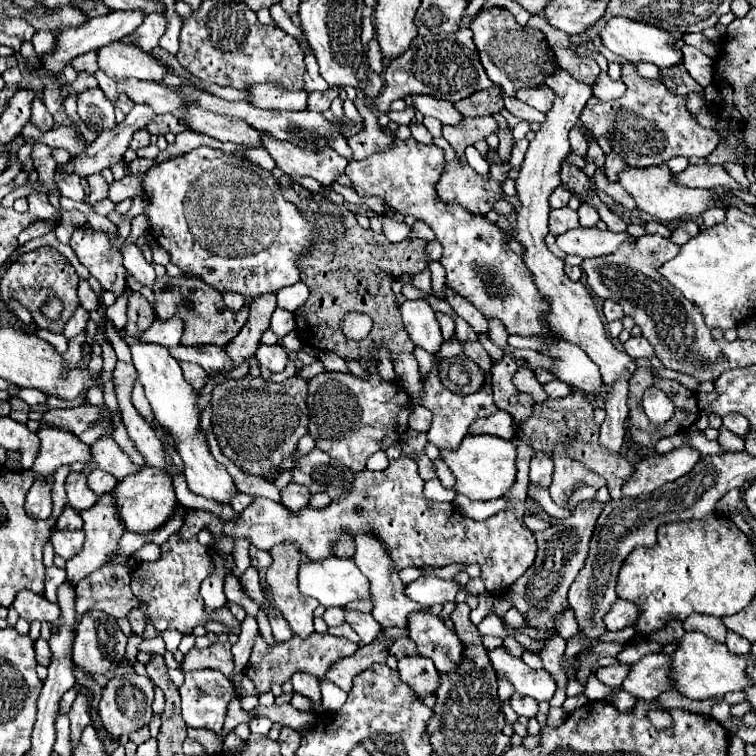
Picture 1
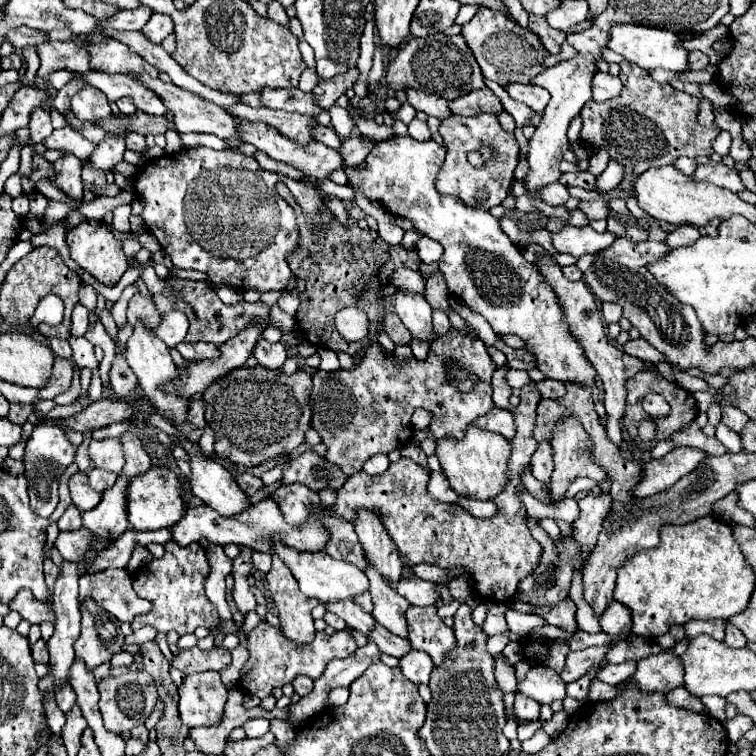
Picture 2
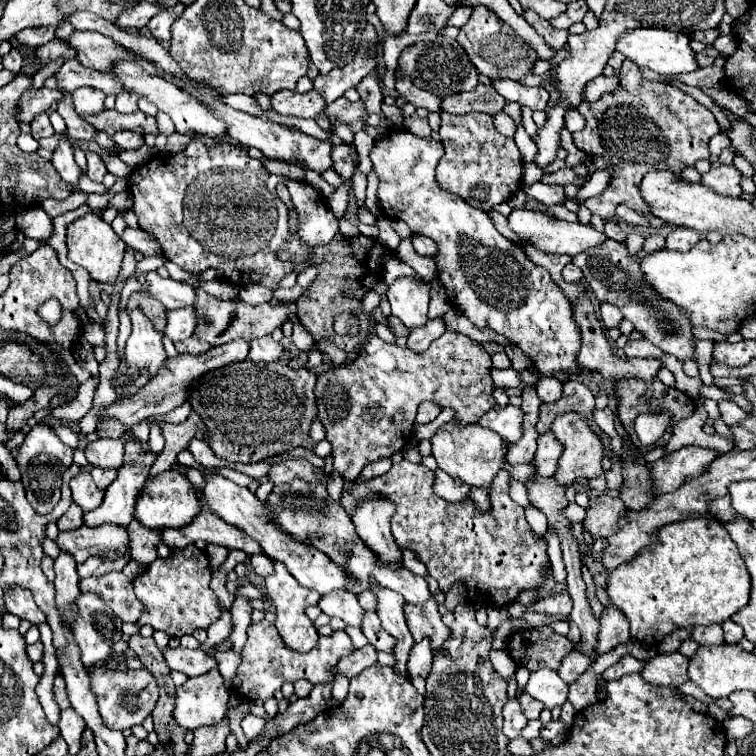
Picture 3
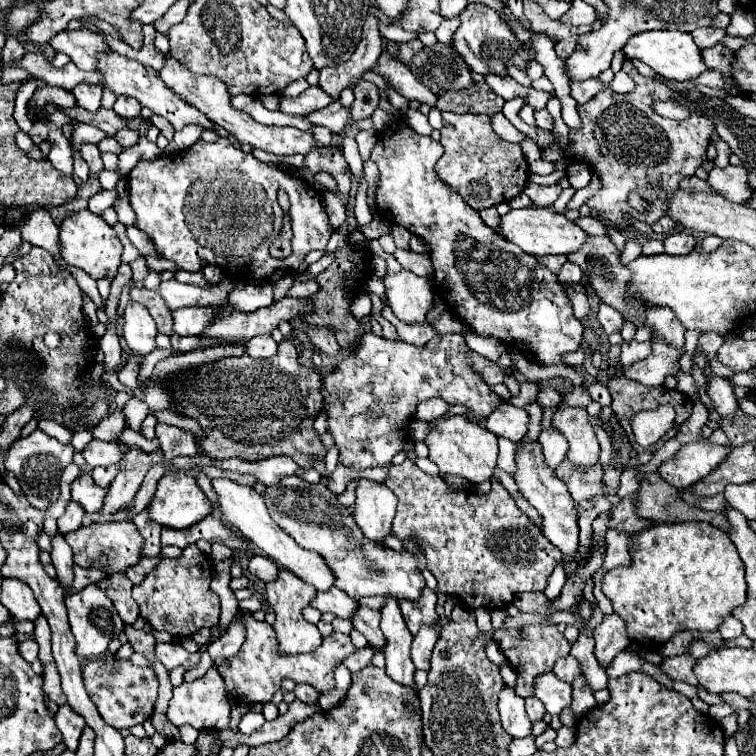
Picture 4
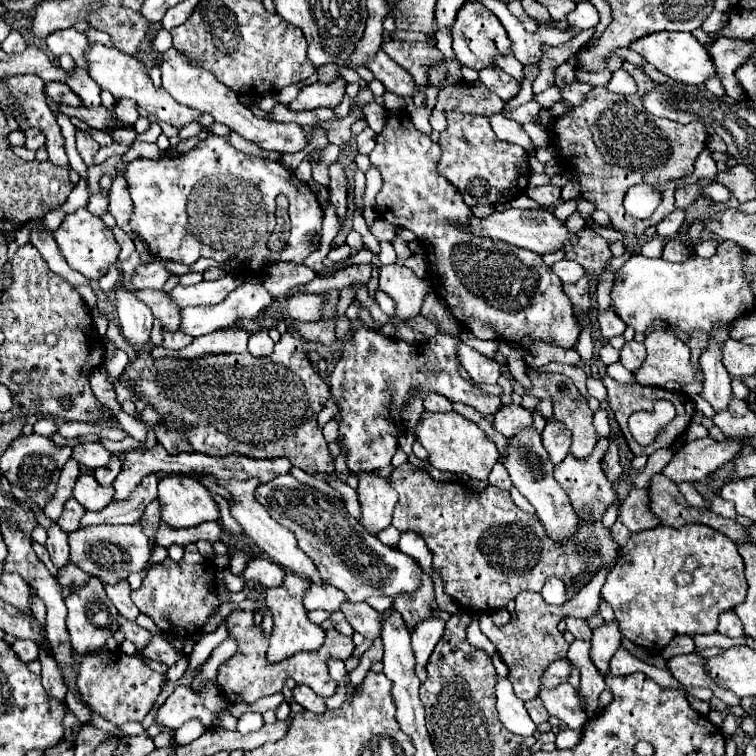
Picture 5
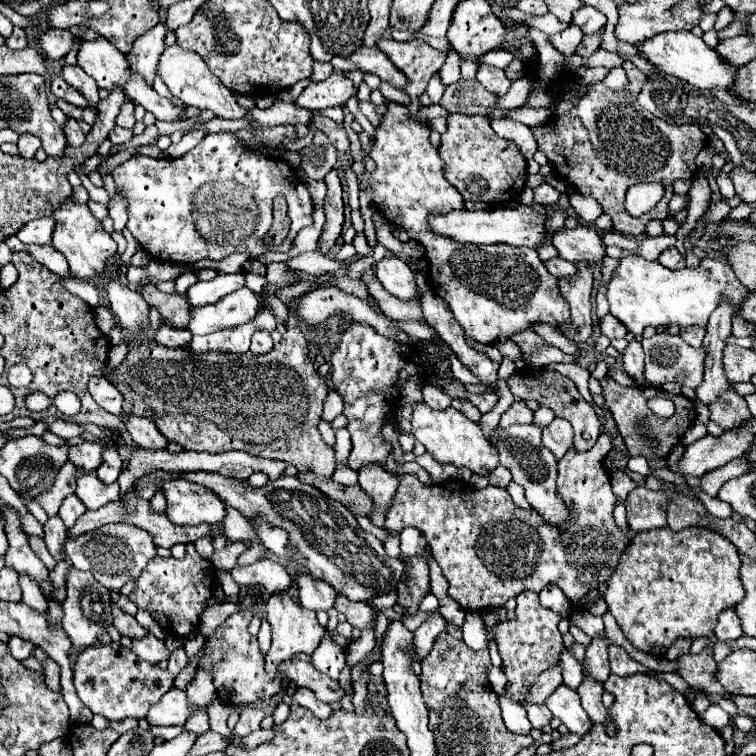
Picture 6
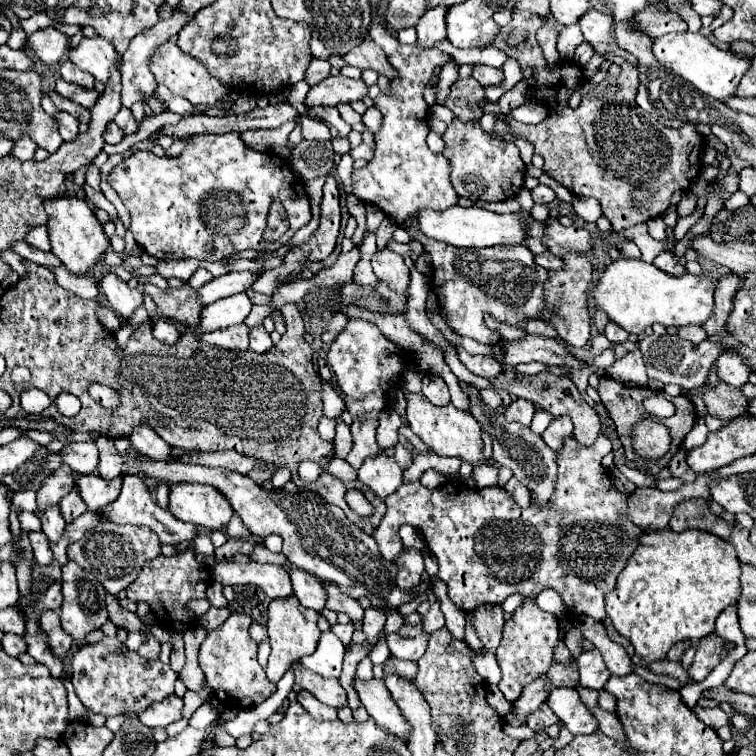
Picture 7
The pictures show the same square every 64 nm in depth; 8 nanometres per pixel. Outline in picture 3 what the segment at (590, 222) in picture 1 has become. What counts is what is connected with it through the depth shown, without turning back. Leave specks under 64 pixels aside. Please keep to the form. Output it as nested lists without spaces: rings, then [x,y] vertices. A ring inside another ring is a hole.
[[[630,60],[622,64],[622,86],[616,92],[600,96],[596,102],[582,102],[578,112],[584,116],[586,128],[572,134],[576,148],[586,156],[606,158],[608,170],[612,172],[608,188],[586,200],[586,208],[602,220],[612,220],[618,204],[626,204],[640,216],[650,218],[652,210],[640,196],[642,178],[652,170],[668,170],[680,176],[686,166],[710,158],[708,140],[720,132],[708,108],[670,84],[642,78],[638,66]]]

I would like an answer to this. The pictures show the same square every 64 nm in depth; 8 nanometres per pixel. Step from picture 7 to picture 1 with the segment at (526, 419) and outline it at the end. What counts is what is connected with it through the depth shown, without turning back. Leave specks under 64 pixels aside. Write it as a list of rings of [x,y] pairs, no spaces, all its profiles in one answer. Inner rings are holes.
[[[496,410],[492,416],[476,420],[468,432],[470,434],[492,434],[492,436],[510,440],[514,436],[514,420],[508,412]]]

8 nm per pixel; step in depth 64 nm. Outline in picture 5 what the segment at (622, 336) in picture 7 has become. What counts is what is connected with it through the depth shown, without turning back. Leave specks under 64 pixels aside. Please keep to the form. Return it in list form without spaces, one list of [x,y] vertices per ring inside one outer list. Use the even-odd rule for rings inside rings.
[[[610,308],[604,310],[604,312],[598,312],[598,322],[600,322],[600,332],[602,332],[604,338],[622,336],[624,330],[626,330],[626,324]]]

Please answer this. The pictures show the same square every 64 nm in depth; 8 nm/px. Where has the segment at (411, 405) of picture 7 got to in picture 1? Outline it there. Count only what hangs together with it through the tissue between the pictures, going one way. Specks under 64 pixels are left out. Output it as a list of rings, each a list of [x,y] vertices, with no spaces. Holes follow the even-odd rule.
[[[468,434],[456,450],[442,450],[444,464],[456,476],[456,492],[468,496],[470,500],[494,500],[500,498],[516,480],[516,448],[510,440],[486,436],[486,434]]]

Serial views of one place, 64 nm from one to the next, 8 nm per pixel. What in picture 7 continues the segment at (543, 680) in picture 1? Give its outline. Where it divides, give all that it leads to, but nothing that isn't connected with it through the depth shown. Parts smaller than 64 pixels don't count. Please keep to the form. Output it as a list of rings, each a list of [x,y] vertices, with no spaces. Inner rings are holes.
[[[554,688],[548,706],[572,734],[594,734],[598,730],[596,716],[582,704],[576,688]]]

